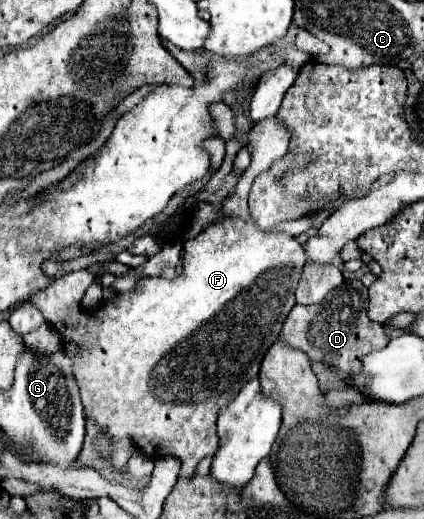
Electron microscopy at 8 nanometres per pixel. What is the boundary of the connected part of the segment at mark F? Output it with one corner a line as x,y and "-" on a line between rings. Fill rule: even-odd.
288,152
284,158
276,160
266,172
258,174
256,180
252,182
252,190
250,190
250,196
248,196
248,206
250,206
250,218
248,220
242,220
238,216
226,216
226,220
218,226
218,224
210,224
202,234
198,234
196,238
190,238
184,242
184,272
172,280
166,280
162,276
152,276
152,278
142,278
136,282
136,288
134,290
128,290
128,292
120,292
116,294
114,300
106,302
104,308
100,308
98,312
94,314
84,314
80,308
80,302
82,296
86,292
86,288
96,280
94,274
90,274
88,270
78,270
78,272
70,272
70,274
64,274
62,278
54,280
48,288
44,290
38,290
36,294
32,294
32,302
42,310
44,318
60,332
62,340
64,340
64,346
66,346
66,352
74,358
74,376
76,376
76,382
80,386
80,396
82,396
82,404
84,404
84,414
90,416
92,420
96,420
96,424
100,428
106,428
114,440
122,440
122,438
130,438
134,440
136,444
140,442
146,442
146,456
150,456
152,460
158,460
158,458
164,458
164,456
178,456
182,460
182,466
180,469
179,477
188,477
194,470
196,470
196,464
206,458
206,456
214,456
216,450
218,450
218,434
216,434
216,416
218,416
218,410
222,410
224,406
228,406
236,394
240,392
240,388
258,376
260,372
260,364
262,364
262,358
266,354
266,350
272,346
272,342
276,342
276,338
280,336
280,330
282,330
282,324
288,316
288,312
292,310
292,306
296,304
294,302
294,290
296,290
296,284
298,284
298,278
300,278
300,268
306,264
306,250
304,246
298,242
296,236
290,236
290,234
282,234
276,230
276,226
280,222
286,222
286,220
298,220
306,214
314,214
322,208
322,200
318,198
318,188
314,190
314,194
288,194
286,186
282,184
282,176
292,172
292,170
302,170
302,168
308,168
312,164
312,158
310,154
296,154
296,152

